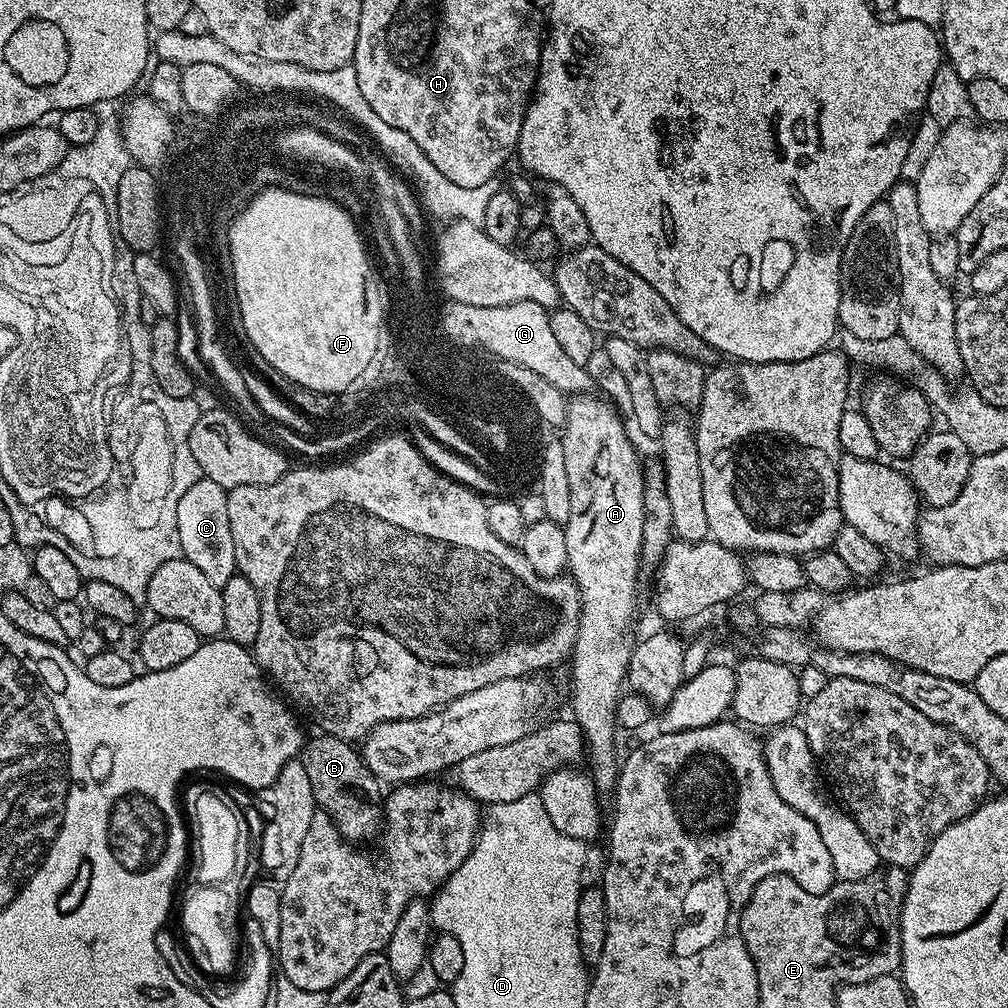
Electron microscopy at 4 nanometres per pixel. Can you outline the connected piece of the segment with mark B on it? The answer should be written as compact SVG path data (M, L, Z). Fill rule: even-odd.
M316 734L305 743L298 759L306 766L306 778L314 790L317 809L325 812L345 838L357 836L360 840L372 840L381 835L385 819L382 807L381 781L366 766L363 755L356 752L351 743L337 736Z

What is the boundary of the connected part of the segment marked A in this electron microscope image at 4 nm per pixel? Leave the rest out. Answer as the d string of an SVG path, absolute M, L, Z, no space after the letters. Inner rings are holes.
M580 394L569 403L566 418L562 425L562 431L564 431L564 436L562 435L562 454L566 458L566 478L570 481L570 518L562 527L566 534L567 571L580 591L580 629L576 635L576 644L572 648L570 657L570 665L572 664L572 712L570 712L570 716L580 728L580 733L584 735L587 747L590 749L590 756L592 752L590 775L597 793L600 794L605 794L604 792L611 793L615 789L618 775L618 756L616 760L615 748L616 730L618 731L617 708L622 699L620 687L623 689L628 679L630 654L637 641L637 637L632 636L632 619L636 616L636 575L640 572L642 547L644 545L644 478L641 465L639 463L636 465L636 452L632 449L632 442L628 438L628 432L624 429L624 424L620 420L623 420L621 413L617 412L607 399L596 394Z

